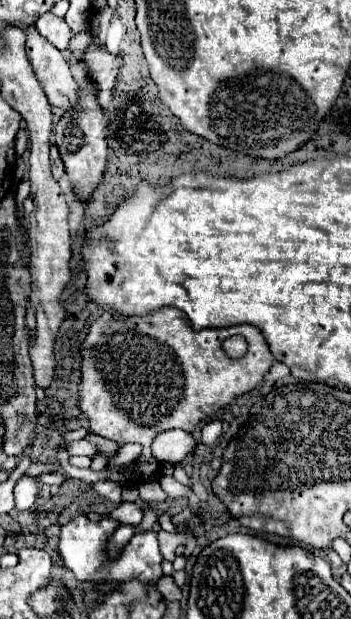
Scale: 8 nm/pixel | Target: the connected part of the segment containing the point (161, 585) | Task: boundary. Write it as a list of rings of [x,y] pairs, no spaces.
[[[164,575],[158,581],[158,591],[162,593],[162,597],[166,601],[180,601],[182,599],[182,589],[176,587],[176,583],[174,583],[174,579],[170,575]]]

